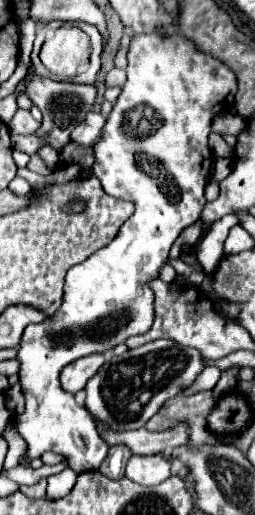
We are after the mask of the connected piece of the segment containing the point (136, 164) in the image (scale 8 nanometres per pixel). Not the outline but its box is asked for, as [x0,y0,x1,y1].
[16,34,238,474]

